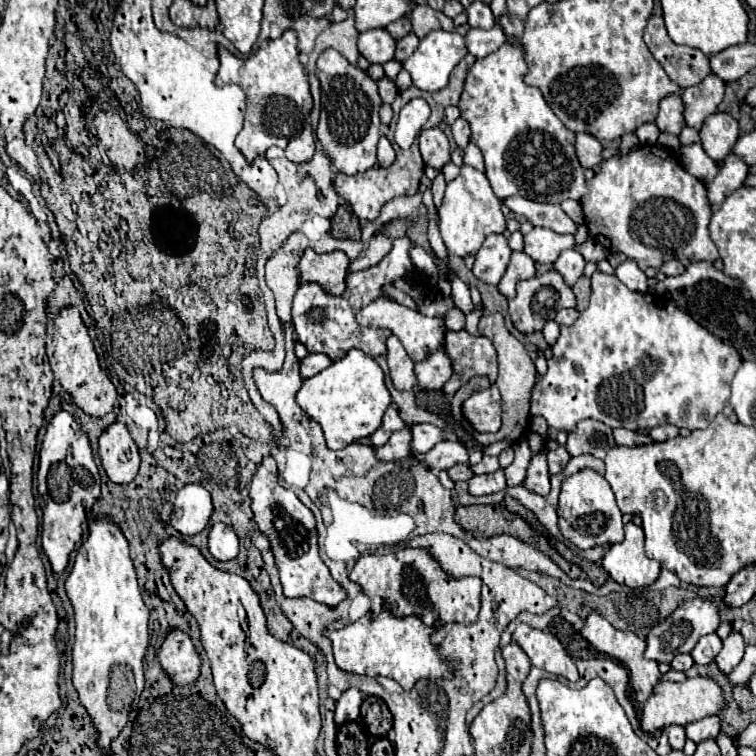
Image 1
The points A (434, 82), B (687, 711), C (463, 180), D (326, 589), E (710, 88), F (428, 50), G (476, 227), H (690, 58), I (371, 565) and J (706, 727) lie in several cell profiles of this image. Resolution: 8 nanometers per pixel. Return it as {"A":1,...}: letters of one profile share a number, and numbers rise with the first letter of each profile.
{"A":1,"B":2,"C":3,"D":4,"E":5,"F":1,"G":3,"H":6,"I":7,"J":8}

